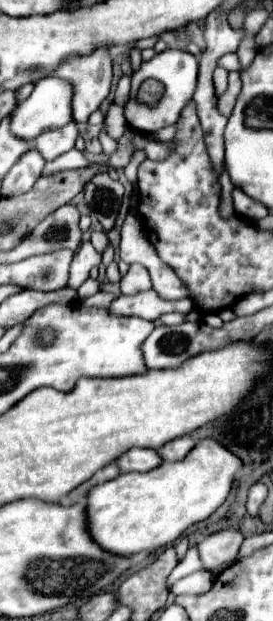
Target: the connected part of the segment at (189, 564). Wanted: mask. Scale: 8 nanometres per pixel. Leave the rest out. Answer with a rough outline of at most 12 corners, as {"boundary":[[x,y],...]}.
{"boundary":[[196,547],[186,553],[184,561],[168,577],[168,589],[178,579],[204,569]]}

